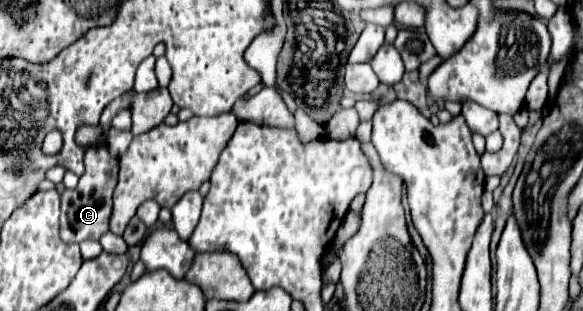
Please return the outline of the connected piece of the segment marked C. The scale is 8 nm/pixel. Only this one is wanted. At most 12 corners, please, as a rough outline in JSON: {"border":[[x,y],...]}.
{"border":[[85,150],[85,174],[61,194],[61,240],[109,230],[119,160]]}

